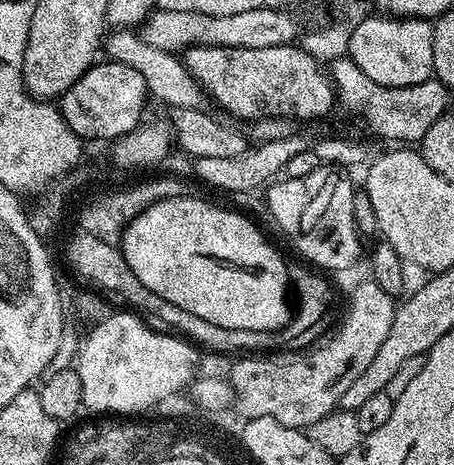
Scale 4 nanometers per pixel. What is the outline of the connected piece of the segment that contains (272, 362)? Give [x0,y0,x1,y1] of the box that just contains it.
[227,282,397,429]

